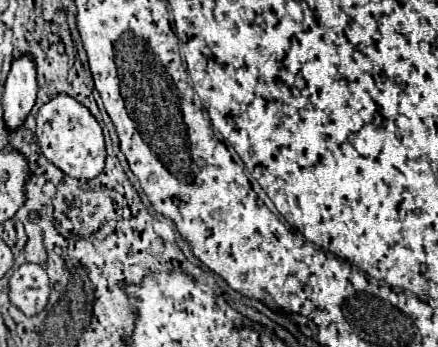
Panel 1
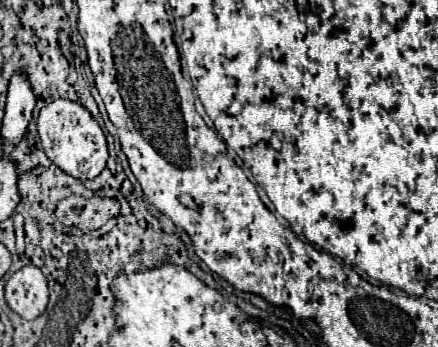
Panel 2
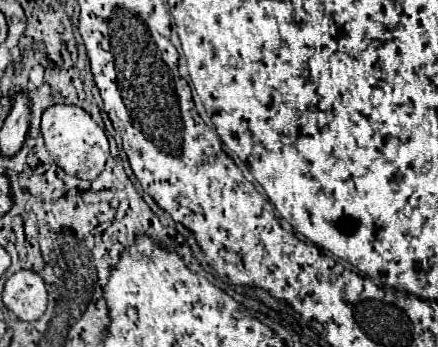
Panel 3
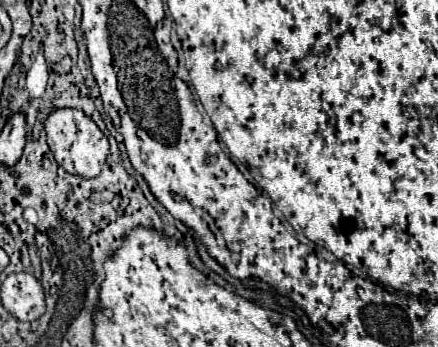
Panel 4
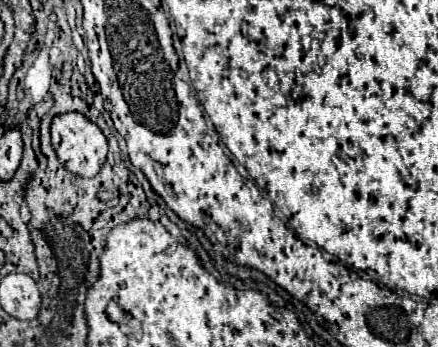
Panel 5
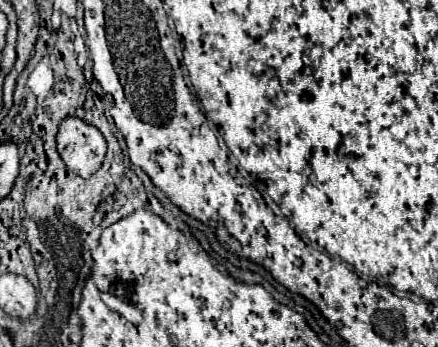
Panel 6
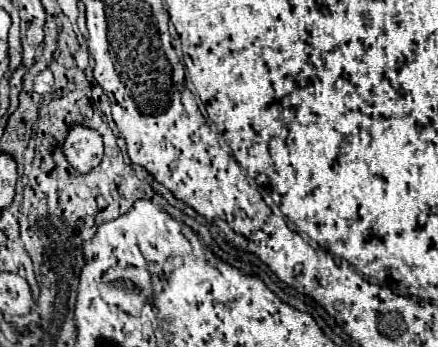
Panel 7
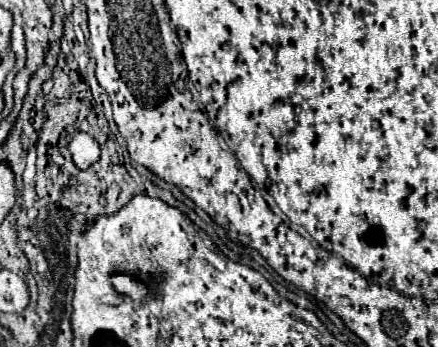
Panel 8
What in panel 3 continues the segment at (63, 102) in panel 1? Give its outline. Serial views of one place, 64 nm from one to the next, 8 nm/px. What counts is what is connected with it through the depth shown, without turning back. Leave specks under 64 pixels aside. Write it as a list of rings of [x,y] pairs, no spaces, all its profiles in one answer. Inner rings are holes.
[[[56,104],[50,106],[42,114],[42,136],[46,142],[46,148],[50,156],[56,160],[60,168],[64,168],[66,174],[78,176],[82,180],[94,180],[106,164],[106,158],[110,156],[108,152],[108,138],[104,130],[92,120],[92,116],[78,108],[78,106],[66,106],[66,104]]]

